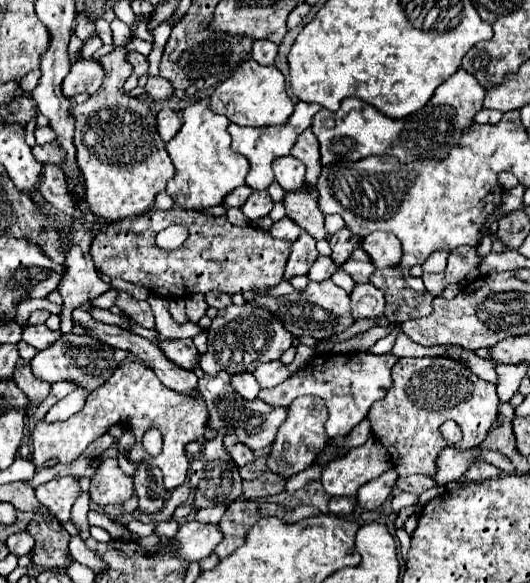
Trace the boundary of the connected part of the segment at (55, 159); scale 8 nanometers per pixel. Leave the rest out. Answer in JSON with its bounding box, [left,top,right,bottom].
[32,141,66,169]

